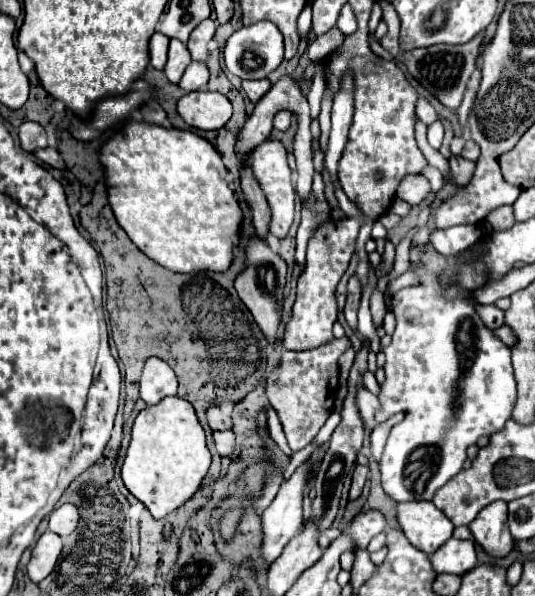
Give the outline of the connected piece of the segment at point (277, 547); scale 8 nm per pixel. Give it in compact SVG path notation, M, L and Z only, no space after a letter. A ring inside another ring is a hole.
M319 449L315 451L315 455L303 463L295 473L293 477L281 485L275 501L265 509L265 513L261 515L261 533L263 533L263 539L261 539L261 557L265 559L267 565L271 565L281 553L283 553L283 547L289 543L289 539L299 531L301 527L301 521L303 521L303 511L301 511L301 503L303 503L303 485L305 485L305 479L307 479L307 473L309 473L309 467L311 463L315 461Z

